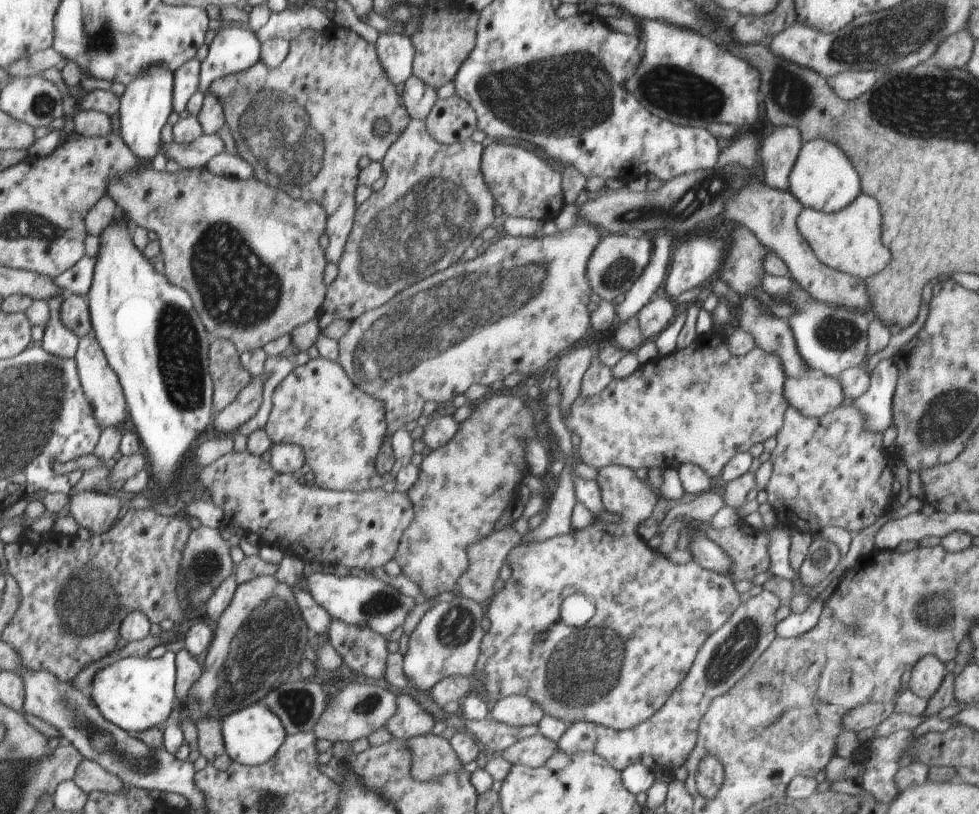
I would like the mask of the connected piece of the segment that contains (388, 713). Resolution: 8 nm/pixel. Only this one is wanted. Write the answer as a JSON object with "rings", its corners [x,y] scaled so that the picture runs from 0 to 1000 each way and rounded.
{"rings":[[[386,837],[358,838],[355,843],[345,848],[343,845],[336,846],[335,850],[339,849],[341,855],[335,856],[333,872],[321,889],[320,900],[325,908],[335,909],[340,914],[345,909],[355,912],[359,919],[360,912],[364,912],[370,905],[376,907],[380,899],[394,892],[396,885],[407,872],[404,855],[390,842],[386,842]]]}

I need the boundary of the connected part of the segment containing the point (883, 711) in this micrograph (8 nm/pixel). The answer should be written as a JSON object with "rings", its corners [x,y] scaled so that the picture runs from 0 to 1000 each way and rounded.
{"rings":[[[888,861],[885,867],[874,869],[860,882],[861,892],[866,897],[877,898],[886,893],[897,892],[913,875],[910,862]]]}

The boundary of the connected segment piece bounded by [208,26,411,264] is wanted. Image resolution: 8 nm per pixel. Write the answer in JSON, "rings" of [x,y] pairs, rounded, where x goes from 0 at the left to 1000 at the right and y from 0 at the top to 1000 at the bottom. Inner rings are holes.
{"rings":[[[353,33],[311,37],[295,53],[295,64],[286,81],[276,84],[264,75],[251,86],[219,98],[212,112],[228,128],[242,189],[255,201],[258,217],[302,246],[325,248],[331,256],[335,265],[332,286],[336,292],[332,306],[333,322],[345,324],[364,263],[363,236],[368,194],[376,192],[380,199],[390,199],[396,183],[411,167],[420,149],[419,140],[409,128],[404,106],[398,101],[386,71],[383,55]],[[390,144],[398,152],[394,167],[386,167],[382,162],[384,146]]]}

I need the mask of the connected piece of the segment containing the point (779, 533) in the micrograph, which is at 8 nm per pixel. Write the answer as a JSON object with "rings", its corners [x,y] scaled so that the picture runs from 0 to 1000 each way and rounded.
{"rings":[[[796,644],[797,649],[791,649],[787,654],[787,668],[784,668],[784,681],[787,684],[787,698],[784,700],[790,708],[803,710],[814,717],[817,711],[815,701],[807,698],[806,676],[808,668],[807,656],[805,650],[800,644]]]}

